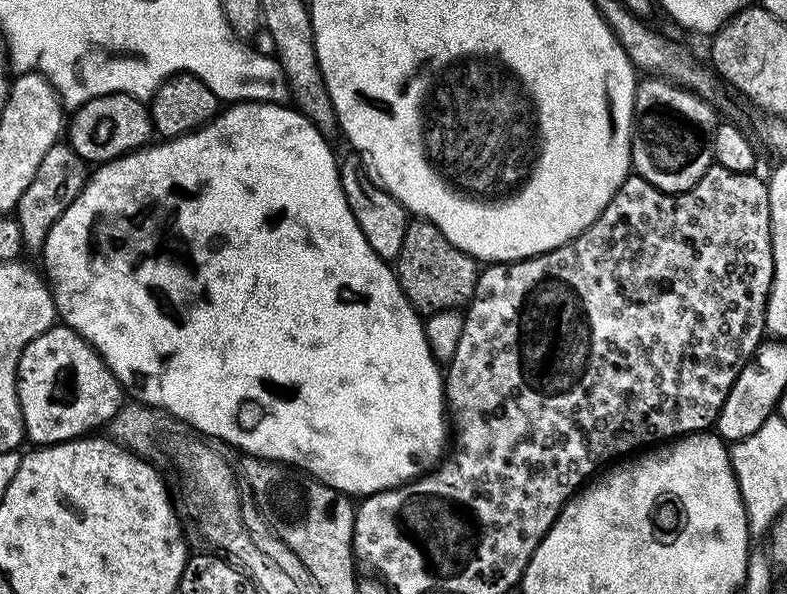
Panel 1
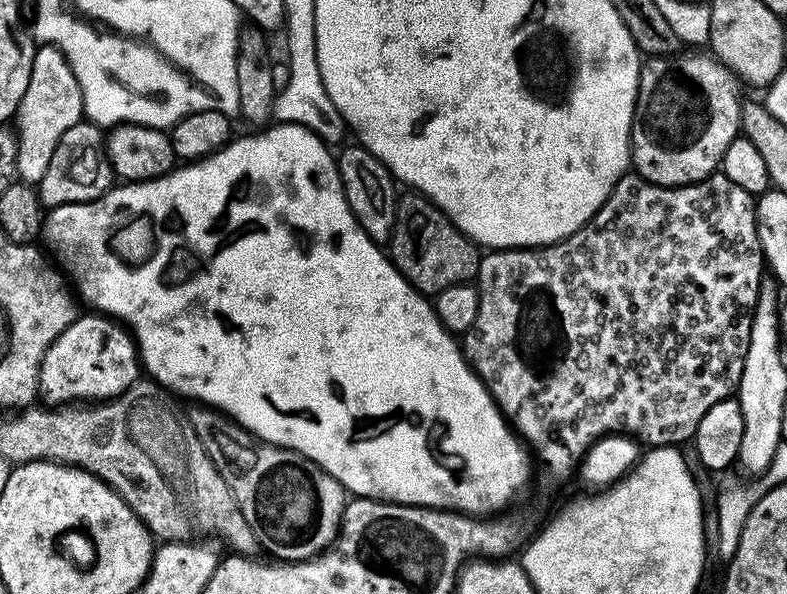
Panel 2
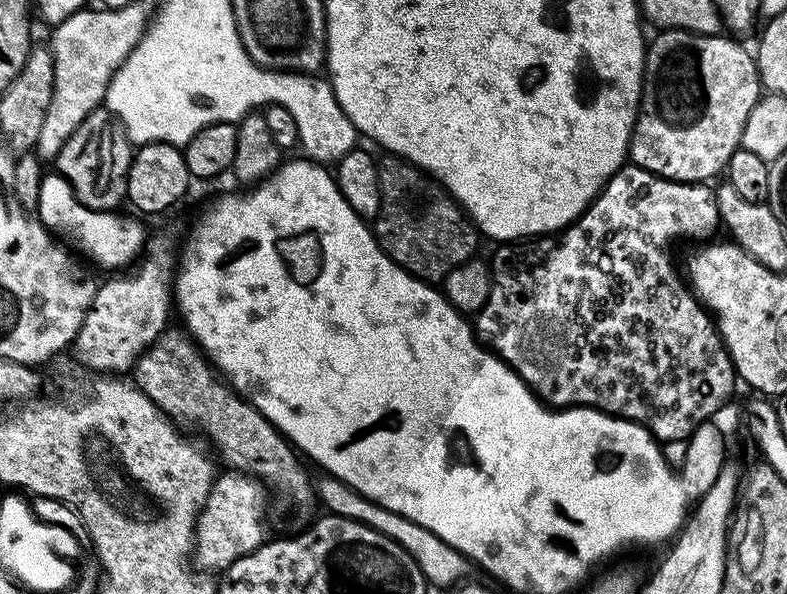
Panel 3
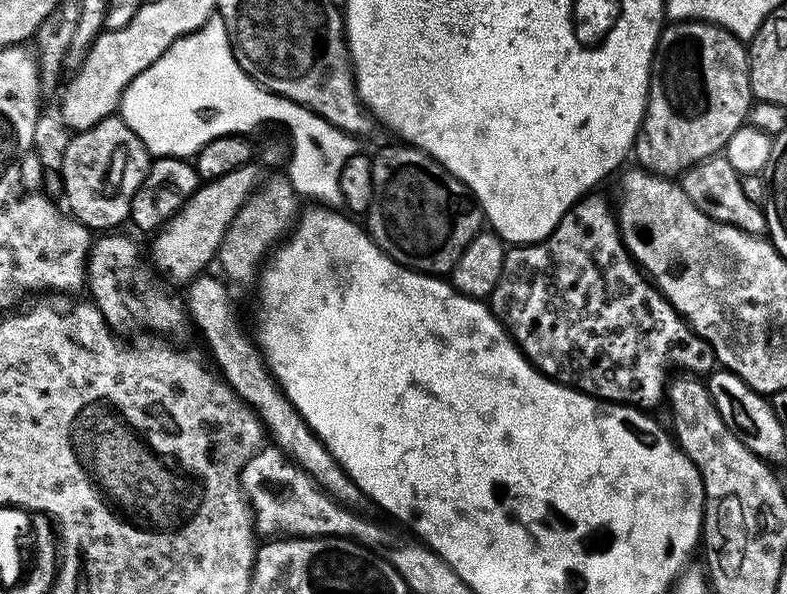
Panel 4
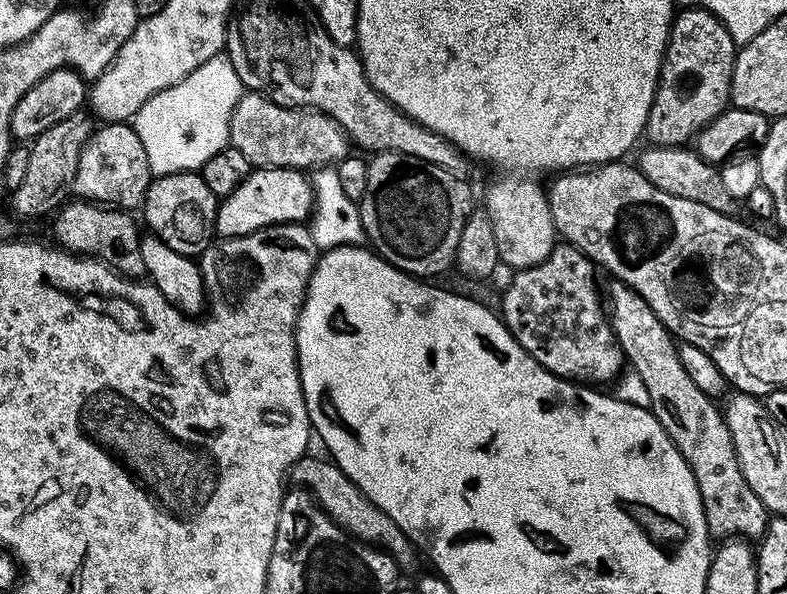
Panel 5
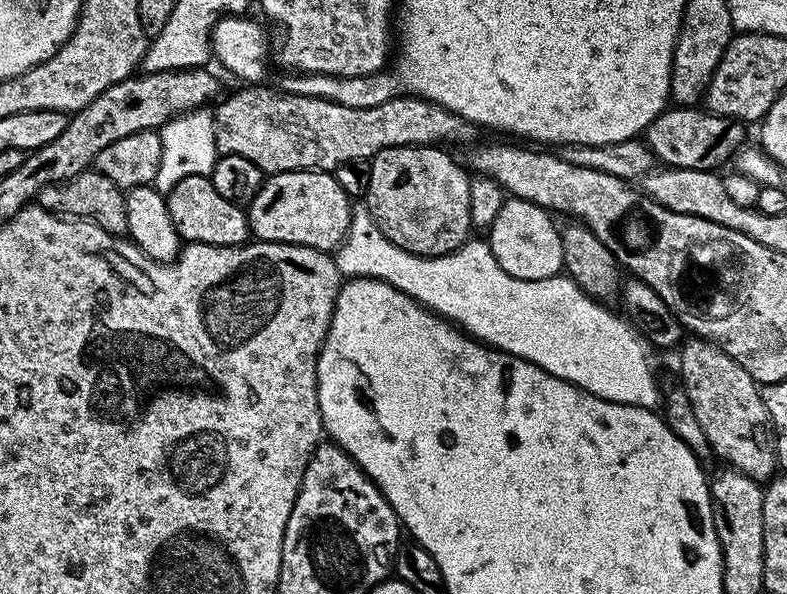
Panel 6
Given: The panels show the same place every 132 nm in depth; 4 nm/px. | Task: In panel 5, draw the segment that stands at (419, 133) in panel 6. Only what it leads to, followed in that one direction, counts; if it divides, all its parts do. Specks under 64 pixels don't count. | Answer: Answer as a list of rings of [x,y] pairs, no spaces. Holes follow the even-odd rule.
[[[251,90],[245,91],[238,106],[234,106],[228,123],[228,143],[245,158],[250,158],[253,169],[315,170],[339,164],[350,152],[347,134],[326,114],[313,108],[283,108]]]

